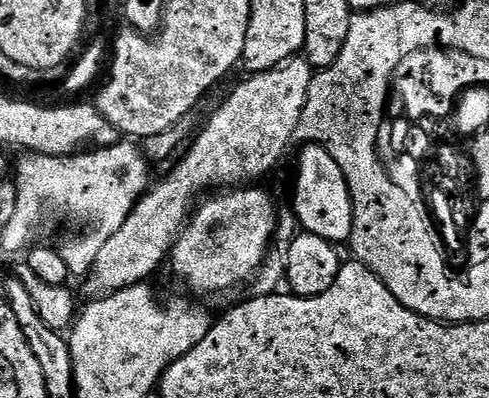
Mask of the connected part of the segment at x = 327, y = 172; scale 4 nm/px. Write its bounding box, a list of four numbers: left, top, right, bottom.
[294,144,354,244]

